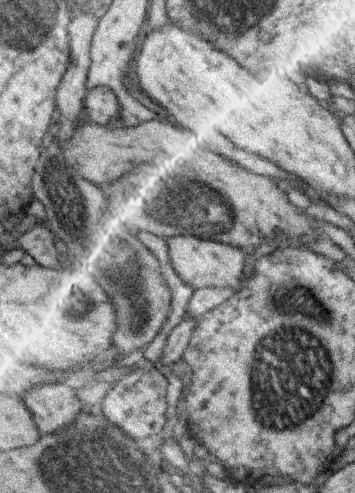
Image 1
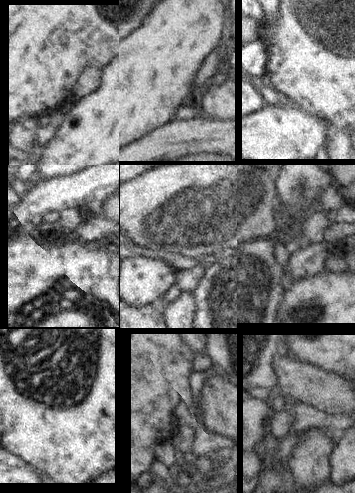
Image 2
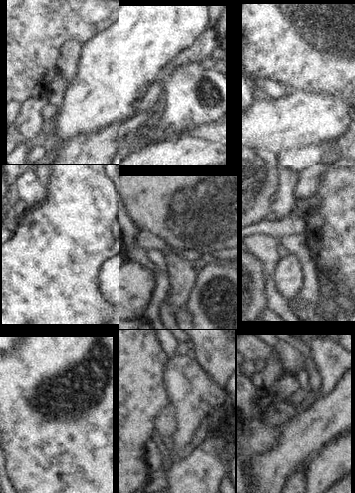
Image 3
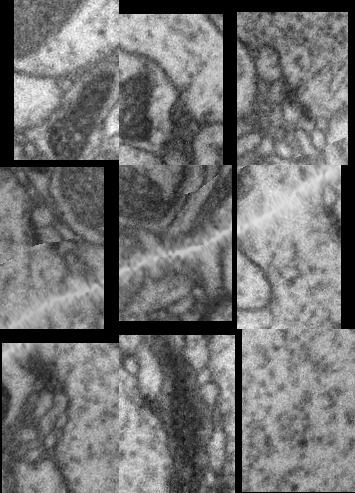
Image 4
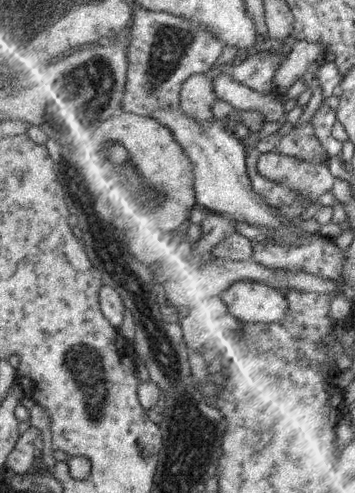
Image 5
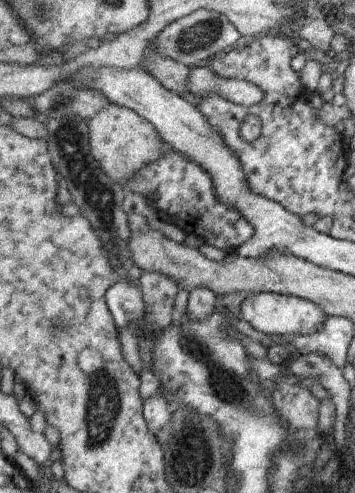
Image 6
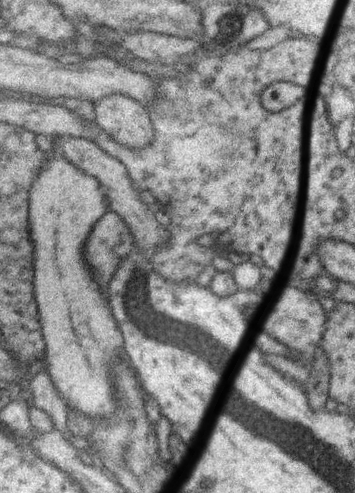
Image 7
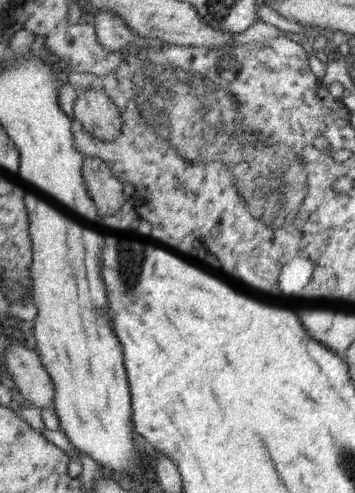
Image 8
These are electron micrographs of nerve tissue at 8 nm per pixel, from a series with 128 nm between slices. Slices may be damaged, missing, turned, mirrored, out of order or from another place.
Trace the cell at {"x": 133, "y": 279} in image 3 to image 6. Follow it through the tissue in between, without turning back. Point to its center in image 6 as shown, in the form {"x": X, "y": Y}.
{"x": 270, "y": 313}

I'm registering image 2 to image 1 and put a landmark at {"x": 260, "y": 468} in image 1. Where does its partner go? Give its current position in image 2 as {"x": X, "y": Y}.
{"x": 86, "y": 451}

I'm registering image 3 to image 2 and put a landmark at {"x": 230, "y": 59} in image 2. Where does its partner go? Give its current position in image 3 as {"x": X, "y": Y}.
{"x": 212, "y": 59}

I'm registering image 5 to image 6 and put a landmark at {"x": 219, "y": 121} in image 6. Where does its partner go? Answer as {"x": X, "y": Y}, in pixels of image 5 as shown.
{"x": 216, "y": 117}

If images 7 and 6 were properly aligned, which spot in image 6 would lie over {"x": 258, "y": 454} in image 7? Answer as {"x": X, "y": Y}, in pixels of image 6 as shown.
{"x": 279, "y": 462}

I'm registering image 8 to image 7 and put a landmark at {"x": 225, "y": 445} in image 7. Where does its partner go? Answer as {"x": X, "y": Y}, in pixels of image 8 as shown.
{"x": 250, "y": 443}

